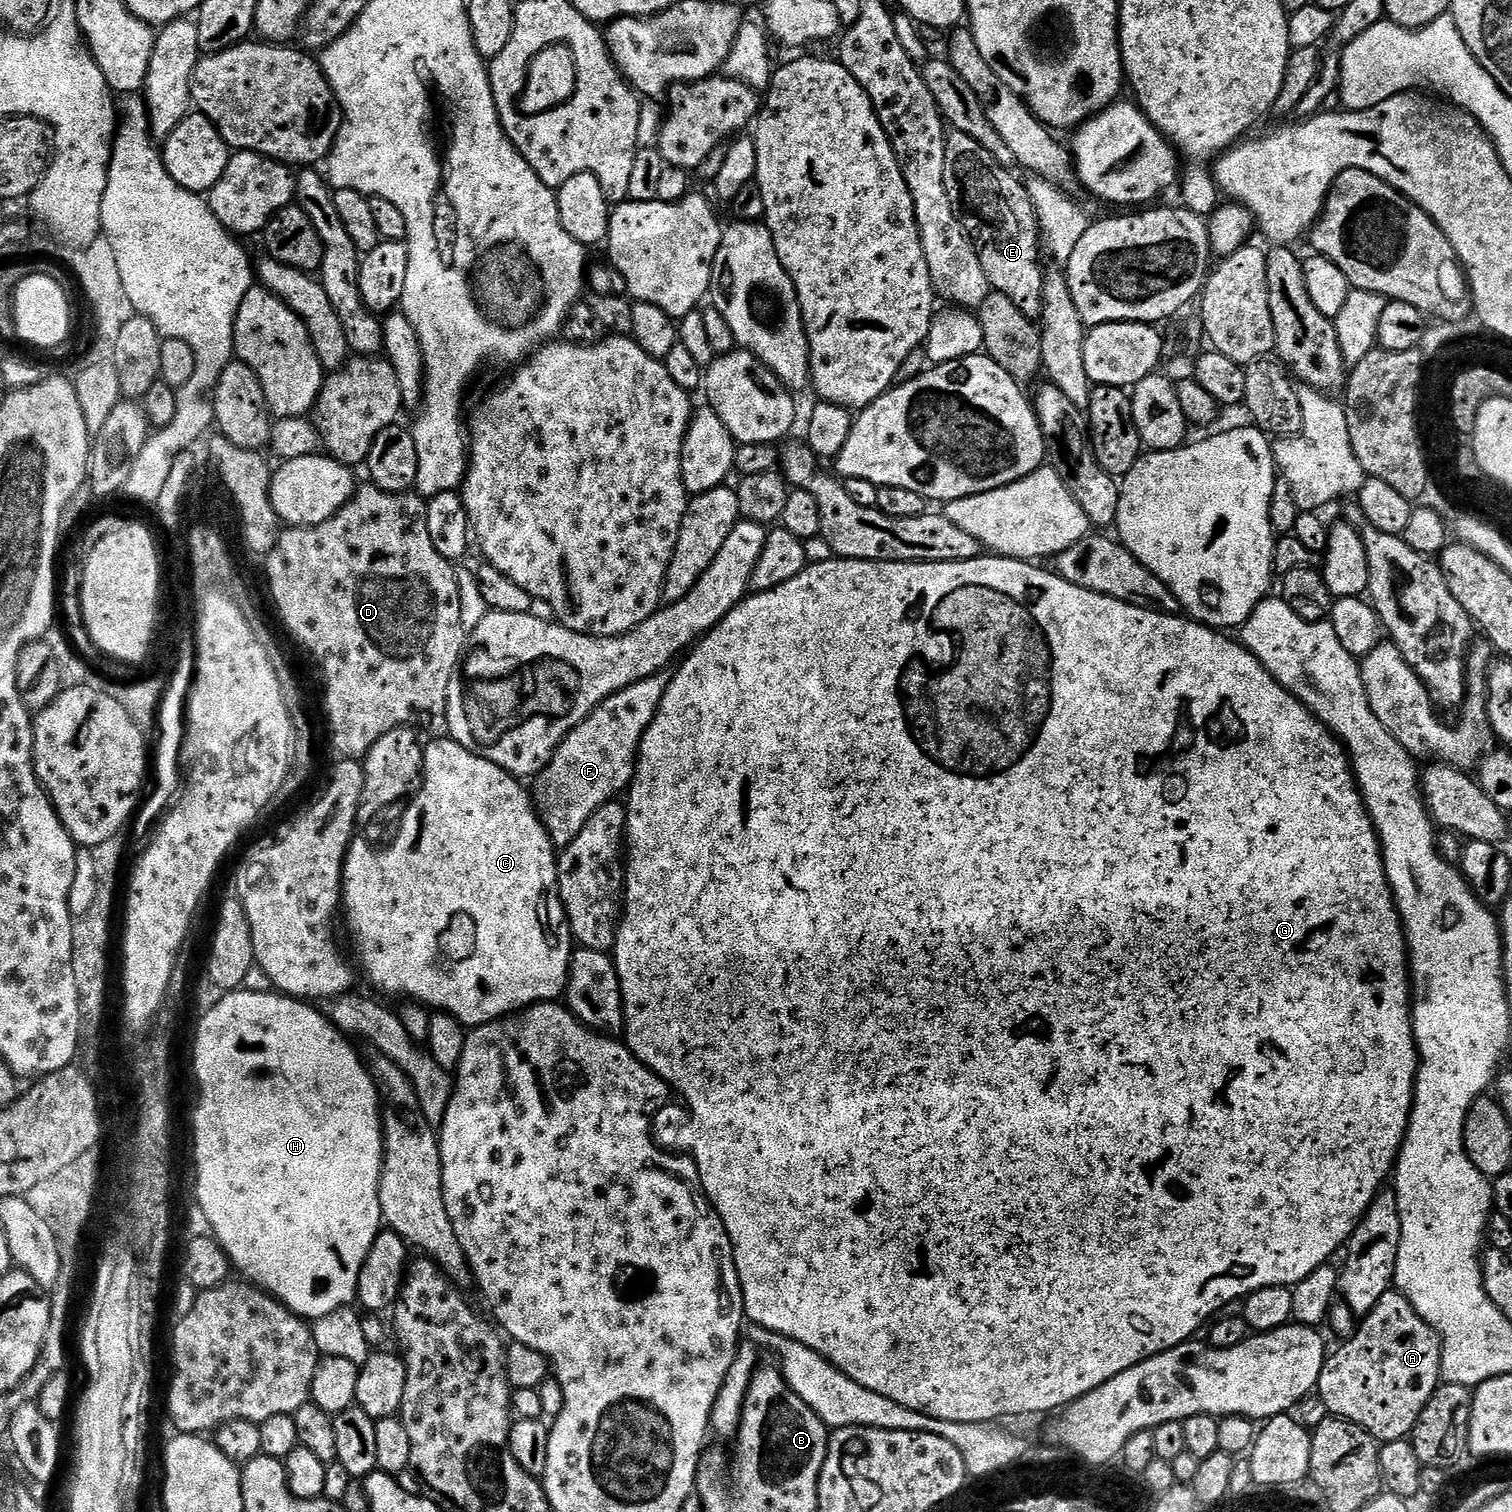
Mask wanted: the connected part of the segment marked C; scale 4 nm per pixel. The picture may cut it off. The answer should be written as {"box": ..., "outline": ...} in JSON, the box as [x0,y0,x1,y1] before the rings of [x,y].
{"box":[342,740,574,1026],"outline":[[[436,740],[425,747],[422,783],[411,797],[407,805],[409,808],[400,820],[400,829],[389,848],[371,848],[361,838],[353,839],[348,854],[344,857],[342,916],[343,919],[344,916],[348,919],[348,932],[352,935],[360,968],[368,975],[370,983],[376,984],[381,980],[386,987],[392,988],[396,996],[408,996],[404,998],[429,1009],[448,1013],[464,1026],[479,1026],[489,1024],[491,1020],[503,1020],[513,1012],[519,1012],[521,1008],[559,1001],[568,985],[568,968],[572,962],[574,941],[556,881],[558,852],[537,815],[529,789],[524,789],[520,785],[523,783],[502,770],[502,766],[490,762],[479,751],[468,748],[463,748],[456,740]]]}

